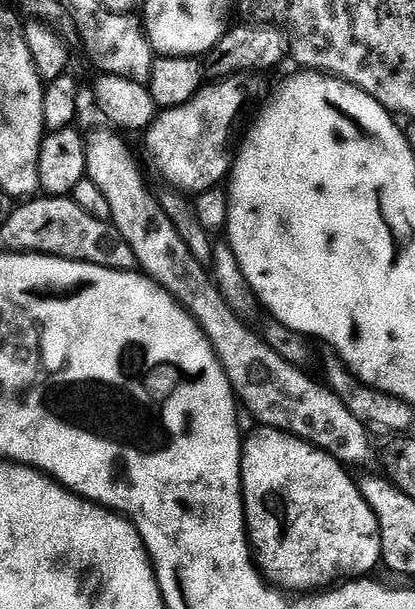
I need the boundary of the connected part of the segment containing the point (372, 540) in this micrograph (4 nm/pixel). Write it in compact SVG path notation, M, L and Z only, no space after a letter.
M259 426L255 428L251 435L246 435L243 444L243 459L239 461L239 481L243 491L243 513L247 523L247 536L253 551L254 561L264 579L272 587L283 592L292 592L291 590L299 590L295 592L322 592L342 583L344 580L354 580L370 575L372 573L370 570L375 565L377 567L380 565L383 553L381 552L381 536L379 535L377 516L373 512L373 508L369 508L369 504L361 496L358 481L354 477L351 479L347 475L347 470L348 467L337 461L331 454L327 454L324 450L318 450L316 446L311 446L305 440L287 434L283 430Z

